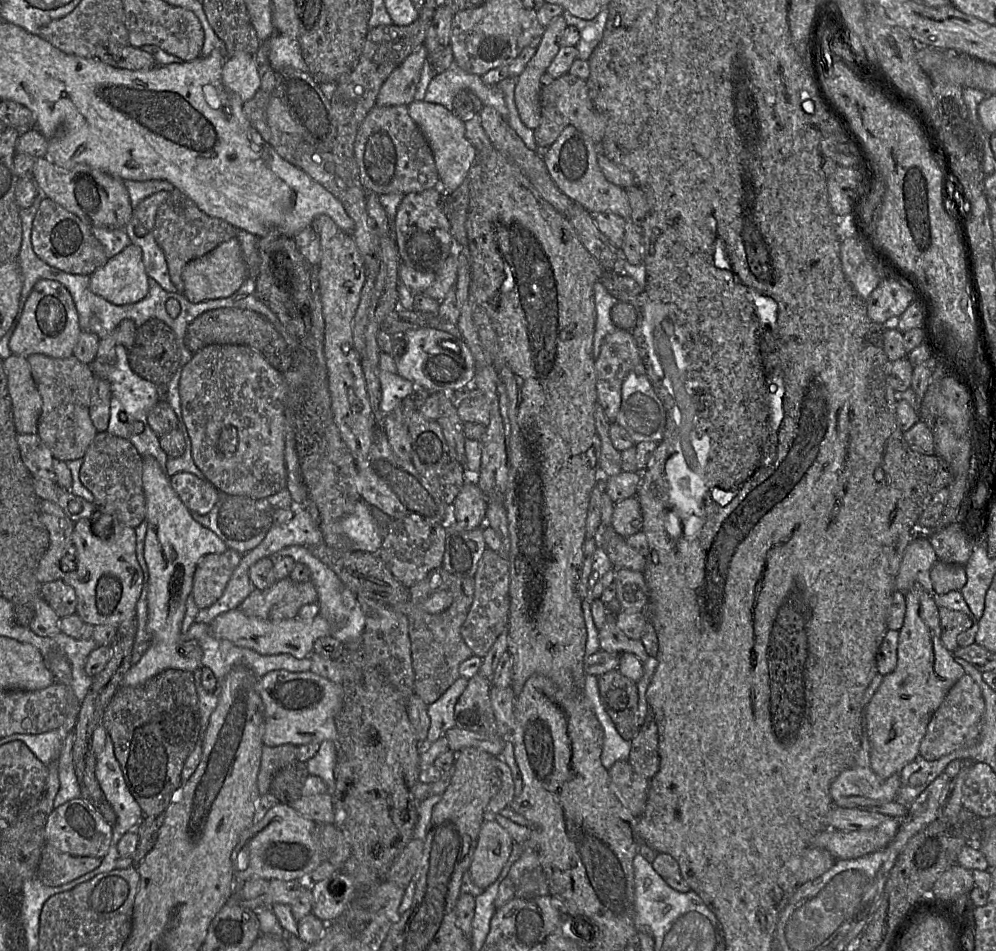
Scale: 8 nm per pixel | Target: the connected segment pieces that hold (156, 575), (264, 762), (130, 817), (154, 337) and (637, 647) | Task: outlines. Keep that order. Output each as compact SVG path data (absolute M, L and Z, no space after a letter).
M150 456L143 457L143 490L146 499L147 532L144 557L148 566L148 623L151 644L140 661L131 666L122 680L121 686L137 686L167 669L179 669L194 672L200 667L203 651L196 640L186 640L181 631L186 612L186 602L191 594L196 566L200 559L211 553L222 553L228 548L225 543L209 528L193 519L190 510L185 506L171 486L170 477L159 463Z
M283 744L273 747L263 745L257 777L260 796L269 794L273 777L278 771L297 760L296 753L297 746L293 744Z
M107 734L106 736L104 750L101 752L99 756L97 756L95 776L107 801L112 806L116 814L116 822L112 825L112 841L108 853L101 859L100 865L96 867L94 870L82 875L81 879L72 883L72 887L65 891L73 889L75 886L90 880L91 878L95 877L100 873L108 872L115 869L116 861L120 857L117 850L119 840L125 833L134 830L144 818L141 807L136 802L136 800L134 799L134 797L132 796L131 792L127 787L120 764L115 757L114 744L109 734Z
M153 318L137 327L133 346L127 351L131 370L158 387L166 387L180 363L173 330Z
M608 613L604 626L598 631L600 649L615 653L632 653L642 663L649 659L641 640L628 638L617 626L614 614Z

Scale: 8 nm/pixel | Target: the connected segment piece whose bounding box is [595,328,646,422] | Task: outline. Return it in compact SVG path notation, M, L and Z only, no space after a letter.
M616 328L605 336L600 354L595 360L595 370L598 402L602 405L608 420L613 422L621 406L621 387L626 376L632 371L646 374L637 343L631 331Z

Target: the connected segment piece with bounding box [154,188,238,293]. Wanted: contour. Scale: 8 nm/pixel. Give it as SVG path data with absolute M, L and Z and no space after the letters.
M174 188L169 193L169 197L156 212L154 238L165 255L170 279L177 289L176 293L183 293L184 267L192 260L209 253L221 243L234 238L238 229L223 220L206 215L179 190Z

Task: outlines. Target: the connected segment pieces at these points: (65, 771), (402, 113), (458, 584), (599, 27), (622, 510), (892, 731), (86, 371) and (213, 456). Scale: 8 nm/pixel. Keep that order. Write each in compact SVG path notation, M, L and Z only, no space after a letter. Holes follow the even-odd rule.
M74 732L64 734L63 747L58 756L60 788L54 800L54 808L57 808L74 798L81 797L81 790L72 760L74 738Z
M375 105L358 129L354 156L360 184L368 193L406 195L440 188L440 178L432 150L420 128L410 117L406 105Z
M439 566L410 587L409 591L411 610L407 617L414 669L414 693L429 705L438 700L460 677L460 664L473 655L473 651L462 637L461 627L473 602L475 581L474 577L459 578L443 566ZM442 590L452 594L453 601L448 609L438 614L430 614L421 609L421 604L426 598Z
M608 7L603 8L595 18L584 20L564 11L563 16L568 25L574 25L580 33L579 42L575 45L578 58L588 60L595 47L600 43L608 19Z
M637 496L614 503L612 528L624 538L643 529L643 516Z
M914 585L905 594L906 611L899 630L897 665L883 680L867 707L870 765L880 778L898 774L919 755L928 724L947 693L964 676L953 653L941 641L939 608L933 595Z
M32 354L26 359L42 399L38 436L54 459L67 462L83 458L98 433L89 415L90 394L95 378L90 366L80 362L73 355L68 358L52 358Z
M208 345L194 353L183 368L179 394L193 461L219 491L257 500L286 489L287 385L282 372L249 346ZM227 427L237 430L238 446L233 454L223 454L218 449L220 434Z

